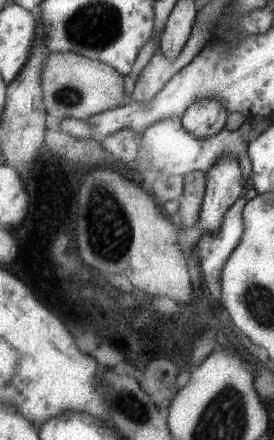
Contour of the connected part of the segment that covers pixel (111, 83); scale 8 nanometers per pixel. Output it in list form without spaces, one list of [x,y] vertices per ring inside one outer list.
[[[73,52],[49,53],[44,60],[40,80],[43,81],[44,104],[48,104],[48,114],[56,116],[58,120],[69,116],[87,121],[94,114],[132,102],[132,96],[126,95],[124,78],[115,68]]]

